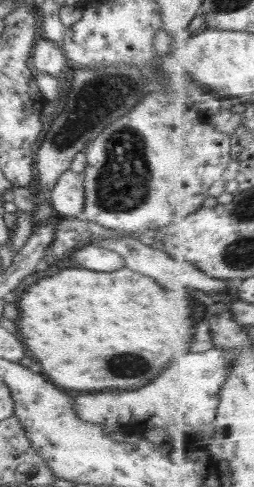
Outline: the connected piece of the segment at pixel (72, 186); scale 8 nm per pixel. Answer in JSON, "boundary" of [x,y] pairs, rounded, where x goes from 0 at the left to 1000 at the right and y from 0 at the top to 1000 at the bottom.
{"boundary":[[[280,347],[252,351],[193,398],[220,444],[335,450],[327,355],[295,355]]]}

